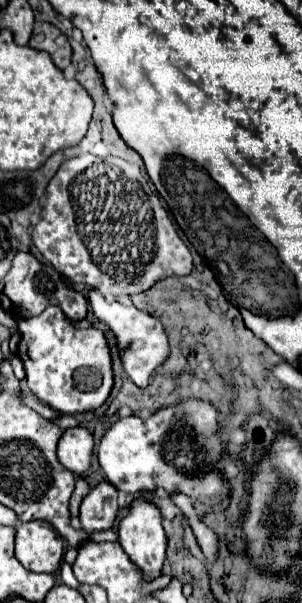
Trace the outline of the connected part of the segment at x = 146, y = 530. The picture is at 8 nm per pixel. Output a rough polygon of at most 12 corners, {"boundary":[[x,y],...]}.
{"boundary":[[143,496],[127,506],[119,544],[145,572],[161,574],[163,516]]}

